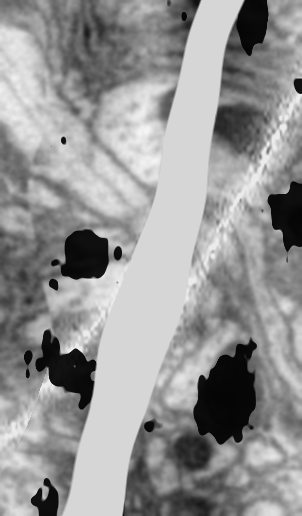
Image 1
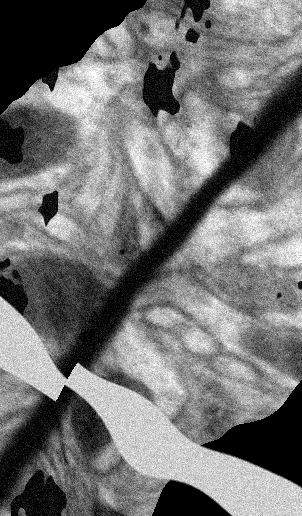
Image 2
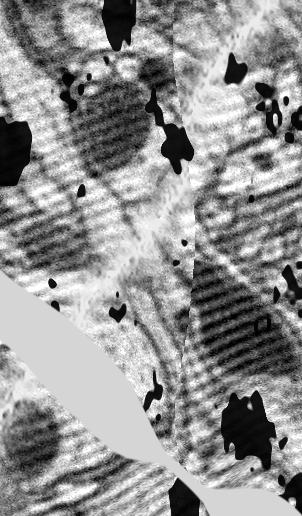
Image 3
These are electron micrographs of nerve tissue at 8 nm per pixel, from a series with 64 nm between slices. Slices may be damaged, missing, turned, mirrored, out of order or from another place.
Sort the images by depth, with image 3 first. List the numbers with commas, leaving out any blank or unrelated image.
3, 2, 1

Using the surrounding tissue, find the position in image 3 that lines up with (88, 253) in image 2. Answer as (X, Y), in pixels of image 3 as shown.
(247, 275)

